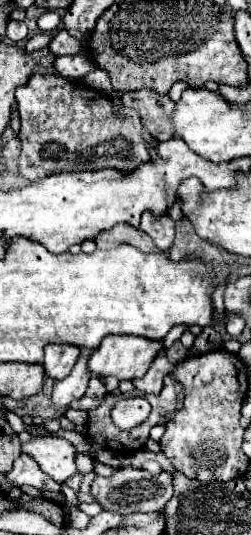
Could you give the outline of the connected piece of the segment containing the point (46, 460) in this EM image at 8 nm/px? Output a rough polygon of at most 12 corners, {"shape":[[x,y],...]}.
{"shape":[[60,437],[22,445],[40,469],[62,483],[78,473],[76,449]]}

